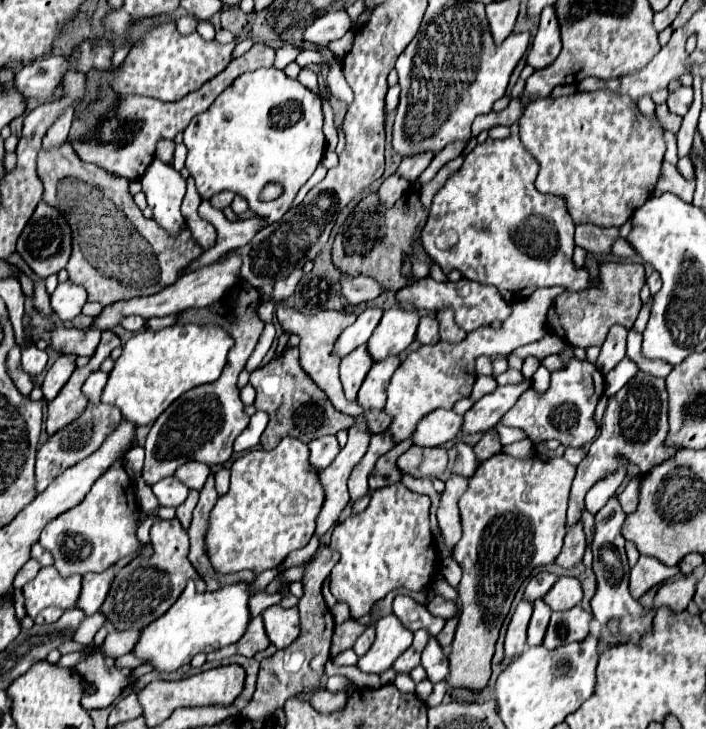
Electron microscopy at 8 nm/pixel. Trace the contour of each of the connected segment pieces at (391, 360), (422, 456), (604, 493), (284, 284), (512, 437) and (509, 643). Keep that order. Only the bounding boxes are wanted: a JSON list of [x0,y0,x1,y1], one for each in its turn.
[[358,355,400,409],[396,445,448,477],[586,467,626,515],[274,269,302,303],[496,423,522,445],[504,601,532,659]]

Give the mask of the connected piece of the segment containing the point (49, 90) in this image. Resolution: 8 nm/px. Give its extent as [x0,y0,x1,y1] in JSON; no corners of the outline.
[16,55,70,99]

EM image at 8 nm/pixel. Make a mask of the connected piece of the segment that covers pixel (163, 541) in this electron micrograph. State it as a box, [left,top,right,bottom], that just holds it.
[100,519,206,631]

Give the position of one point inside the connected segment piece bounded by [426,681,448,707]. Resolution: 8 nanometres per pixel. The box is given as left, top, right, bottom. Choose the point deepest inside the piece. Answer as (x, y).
(438, 692)

